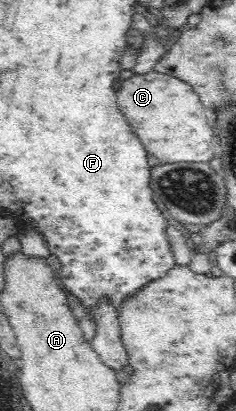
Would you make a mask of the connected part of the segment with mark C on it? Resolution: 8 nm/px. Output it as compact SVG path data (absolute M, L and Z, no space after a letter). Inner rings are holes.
M154 70L145 74L123 74L114 92L122 117L127 121L133 134L139 138L147 154L153 155L159 163L209 162L215 156L212 150L213 131L205 115L206 108L198 94L185 81Z

